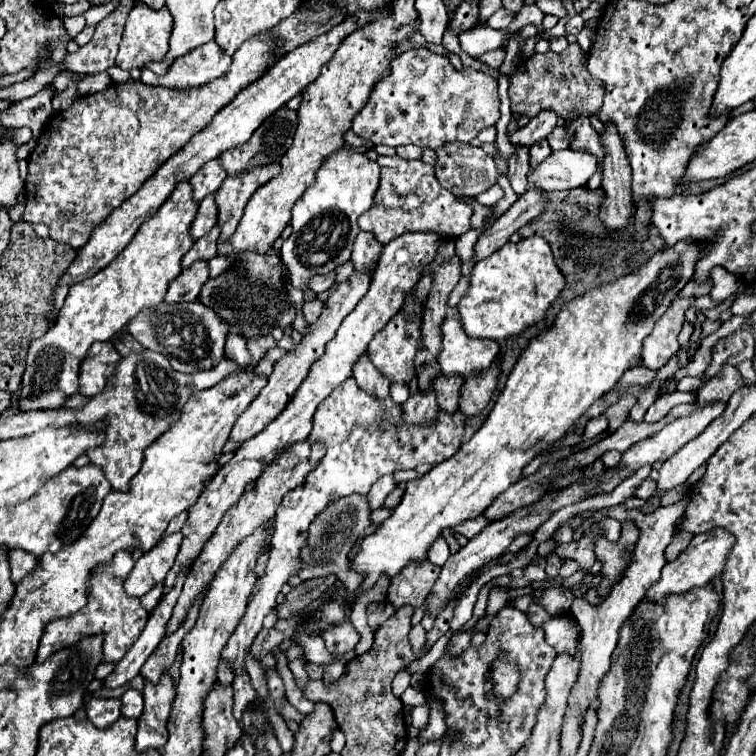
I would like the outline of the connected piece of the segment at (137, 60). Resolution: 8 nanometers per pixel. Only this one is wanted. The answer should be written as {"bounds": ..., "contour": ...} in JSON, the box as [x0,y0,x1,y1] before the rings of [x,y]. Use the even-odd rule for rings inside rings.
{"bounds":[116,3,172,69],"contour":[[[138,3],[126,21],[126,29],[120,41],[120,51],[116,55],[116,65],[122,69],[144,69],[152,61],[162,61],[168,53],[168,37],[170,37],[170,25],[172,17],[170,11],[164,7],[160,11],[154,11],[142,3]]]}

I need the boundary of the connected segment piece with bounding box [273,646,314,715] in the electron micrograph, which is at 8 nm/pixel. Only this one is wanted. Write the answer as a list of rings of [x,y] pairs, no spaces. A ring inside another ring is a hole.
[[[279,646],[274,647],[273,655],[276,659],[277,669],[282,677],[282,681],[284,681],[286,697],[288,697],[290,705],[294,705],[294,707],[296,707],[300,713],[310,715],[310,711],[314,711],[314,703],[312,703],[312,701],[308,701],[308,699],[304,697],[302,689],[296,685],[293,674],[288,667],[286,657],[284,653],[282,653],[282,649]]]

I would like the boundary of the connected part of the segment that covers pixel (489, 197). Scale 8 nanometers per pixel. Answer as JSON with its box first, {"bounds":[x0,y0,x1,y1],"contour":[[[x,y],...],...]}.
{"bounds":[476,184,504,206],"contour":[[[494,184],[487,191],[480,193],[480,195],[476,197],[476,201],[480,204],[485,204],[486,206],[493,206],[502,199],[503,195],[504,191],[502,191],[502,187],[498,184]]]}

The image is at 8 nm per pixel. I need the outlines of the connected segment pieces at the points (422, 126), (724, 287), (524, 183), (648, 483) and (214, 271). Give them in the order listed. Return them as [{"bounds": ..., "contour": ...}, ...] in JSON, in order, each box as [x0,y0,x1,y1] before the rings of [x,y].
[{"bounds":[352,47,500,149],"contour":[[[426,47],[408,49],[394,59],[392,71],[370,95],[366,107],[352,123],[352,131],[374,145],[418,145],[422,149],[440,149],[450,141],[470,143],[484,127],[500,117],[496,79],[464,67],[456,71],[442,55]]]},{"bounds":[710,267,738,303],"contour":[[[714,267],[712,269],[712,291],[710,291],[712,301],[722,303],[728,297],[732,297],[736,291],[738,291],[738,279],[730,275],[726,269]]]},{"bounds":[508,147,530,197],"contour":[[[518,147],[516,155],[512,155],[512,159],[508,161],[508,179],[510,179],[510,185],[514,189],[514,193],[518,197],[522,197],[528,189],[528,171],[530,171],[530,165],[528,165],[528,149],[526,147]]]},{"bounds":[636,477,656,499],"contour":[[[648,477],[648,479],[644,479],[644,481],[638,485],[636,495],[638,495],[640,499],[648,499],[648,497],[654,495],[654,491],[656,491],[656,481],[652,481],[652,479]]]},{"bounds":[208,257,232,277],"contour":[[[214,257],[208,261],[208,269],[210,269],[210,277],[220,275],[222,271],[226,271],[228,267],[232,267],[232,259],[228,257]]]}]

